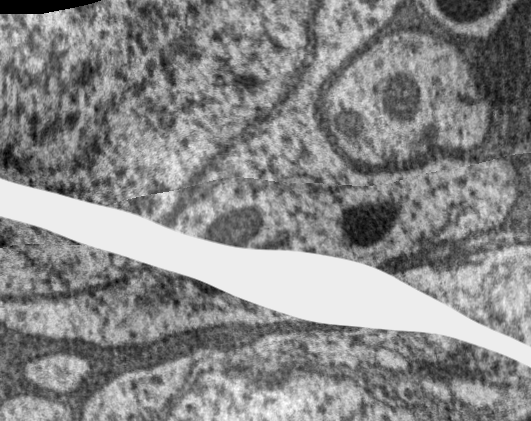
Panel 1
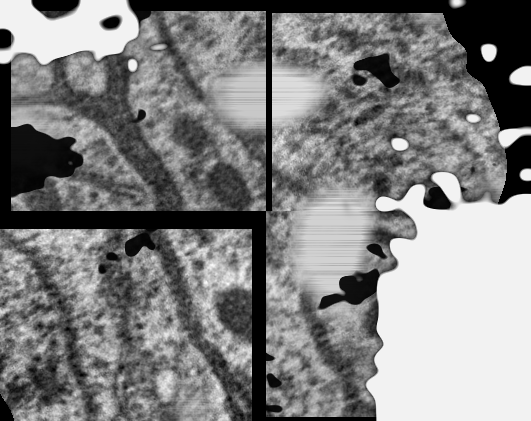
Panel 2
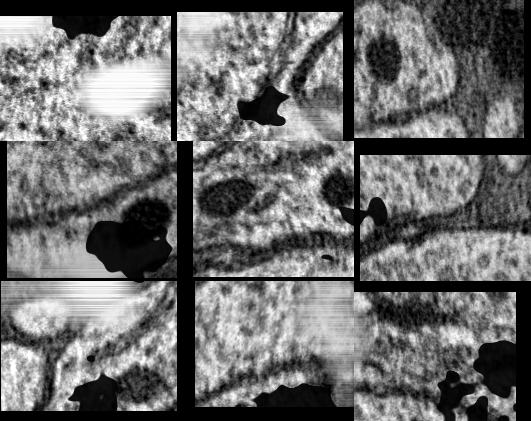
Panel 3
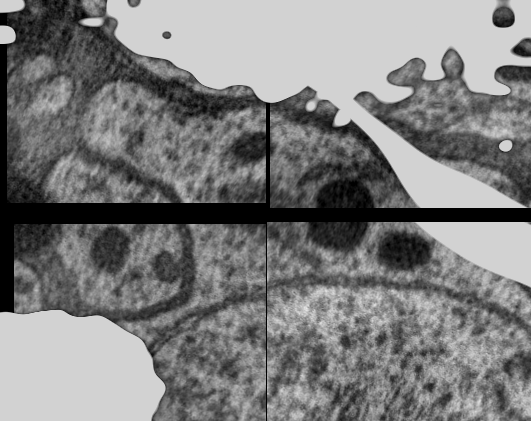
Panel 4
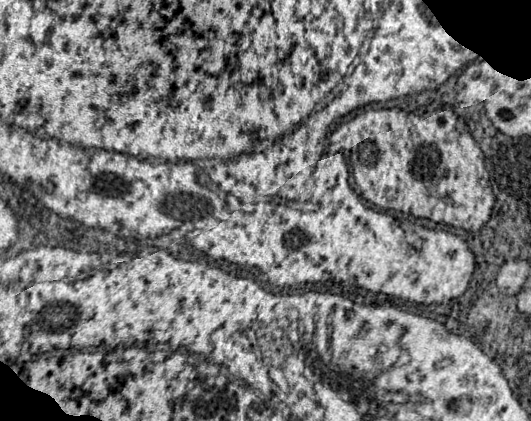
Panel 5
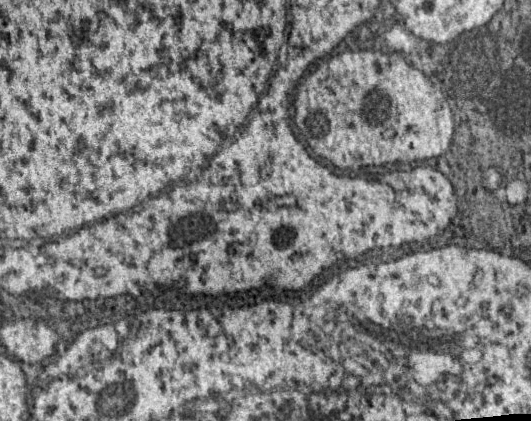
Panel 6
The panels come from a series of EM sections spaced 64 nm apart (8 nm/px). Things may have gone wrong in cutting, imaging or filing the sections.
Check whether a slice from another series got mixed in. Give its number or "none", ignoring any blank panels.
none

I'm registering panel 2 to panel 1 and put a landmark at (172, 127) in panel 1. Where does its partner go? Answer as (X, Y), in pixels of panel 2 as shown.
(310, 133)

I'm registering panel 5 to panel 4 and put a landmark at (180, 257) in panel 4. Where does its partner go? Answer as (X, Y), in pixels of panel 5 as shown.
(357, 164)

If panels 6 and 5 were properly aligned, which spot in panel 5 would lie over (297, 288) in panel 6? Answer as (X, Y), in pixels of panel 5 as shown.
(276, 286)

